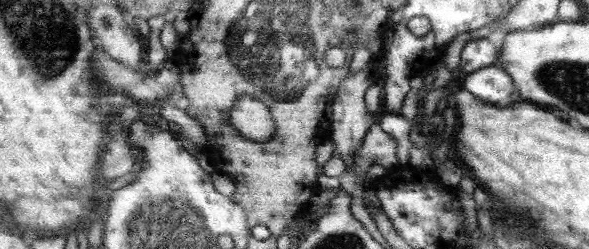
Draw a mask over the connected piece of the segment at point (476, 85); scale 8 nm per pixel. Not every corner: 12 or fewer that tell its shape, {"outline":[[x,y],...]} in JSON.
{"outline":[[497,65],[468,75],[465,88],[488,104],[518,96]]}

